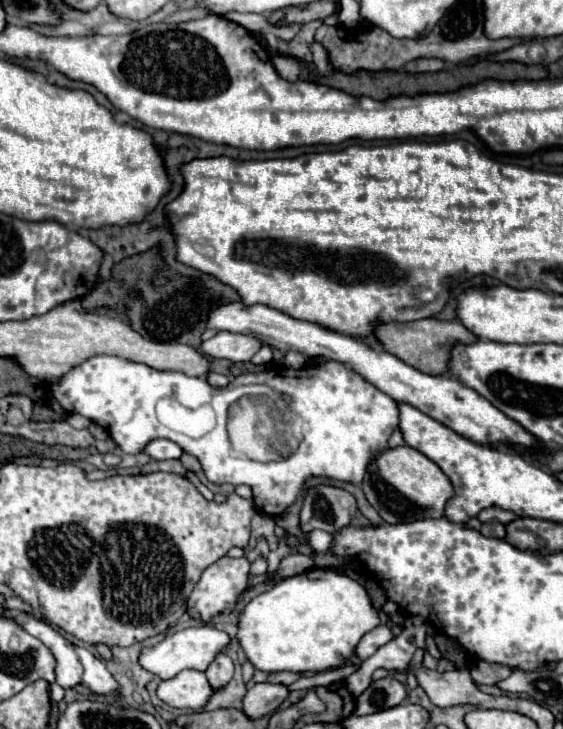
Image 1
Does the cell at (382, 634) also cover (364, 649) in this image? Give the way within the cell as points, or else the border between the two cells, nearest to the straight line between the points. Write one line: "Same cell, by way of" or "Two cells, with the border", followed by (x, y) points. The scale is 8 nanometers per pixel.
Same cell, by way of (364, 646)

